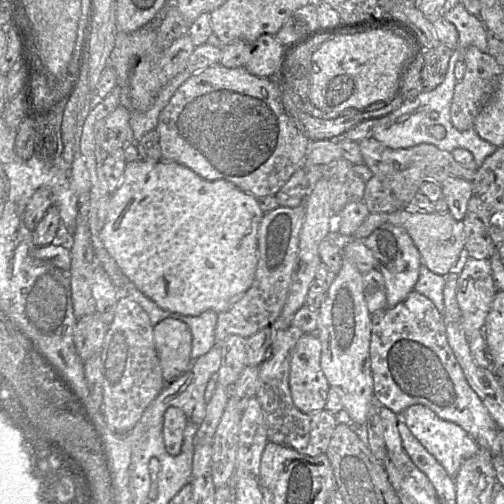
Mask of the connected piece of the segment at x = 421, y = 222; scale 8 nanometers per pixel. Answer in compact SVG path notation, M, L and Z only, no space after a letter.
M400 209L393 213L370 213L353 238L363 240L384 223L391 223L406 230L420 253L422 264L435 274L447 276L466 253L463 222L456 220L449 212L439 214Z

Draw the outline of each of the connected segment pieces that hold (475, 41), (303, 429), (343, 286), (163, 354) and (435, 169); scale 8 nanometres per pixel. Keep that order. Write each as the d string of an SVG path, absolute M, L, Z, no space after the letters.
M462 3L443 14L458 31L458 44L454 51L464 52L467 47L475 46L481 52L488 53L487 30L481 20L470 14Z
M294 327L275 329L269 357L258 367L259 388L255 397L263 412L268 442L302 455L317 457L326 453L337 424L335 417L326 410L306 415L293 404L289 388L290 361L303 334L300 329Z
M345 257L319 309L316 335L321 343L320 365L330 389L334 390L351 420L365 425L374 400L371 373L371 314L363 294L363 274Z
M166 318L153 328L154 343L166 383L181 377L191 366L192 335L188 326L177 319Z
M374 138L358 142L364 164L379 178L383 185L403 205L408 205L419 191L420 184L432 180L442 184L448 178L461 178L473 182L477 170L459 164L452 153L440 150L435 145L422 143L410 148L391 149Z

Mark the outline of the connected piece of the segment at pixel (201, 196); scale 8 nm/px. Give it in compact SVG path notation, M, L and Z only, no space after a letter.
M140 158L126 163L122 180L118 188L111 194L107 216L99 233L99 239L123 274L161 309L184 316L198 316L207 310L213 310L219 314L228 310L253 283L258 263L258 229L264 214L255 196L240 190L227 180L205 180L190 168L176 162L163 160L147 162Z

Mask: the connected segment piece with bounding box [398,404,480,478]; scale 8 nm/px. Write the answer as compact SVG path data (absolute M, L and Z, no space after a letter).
M423 405L409 406L398 416L403 420L411 434L445 469L448 475L455 478L461 464L477 453L480 446L460 426L440 419L429 408Z

